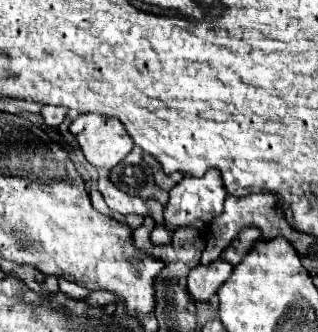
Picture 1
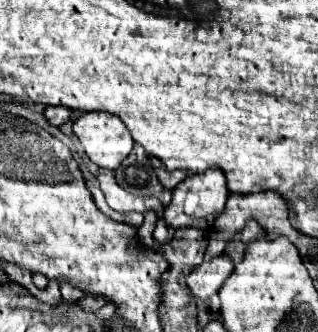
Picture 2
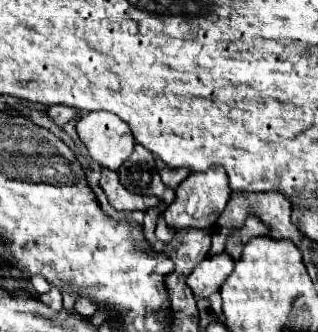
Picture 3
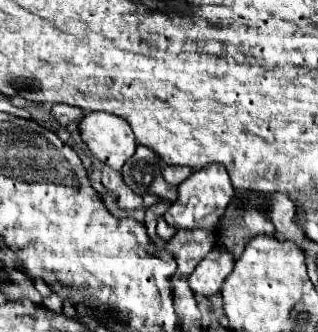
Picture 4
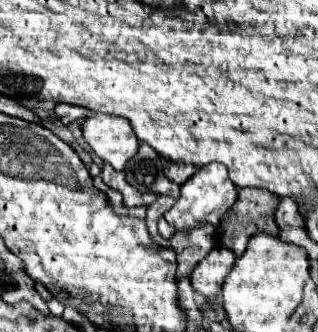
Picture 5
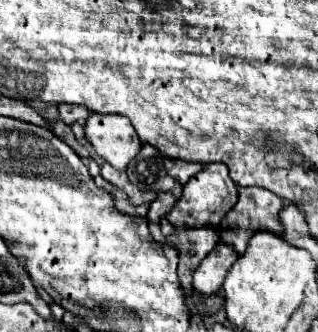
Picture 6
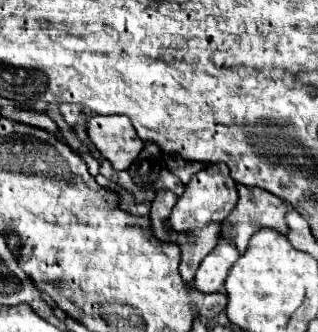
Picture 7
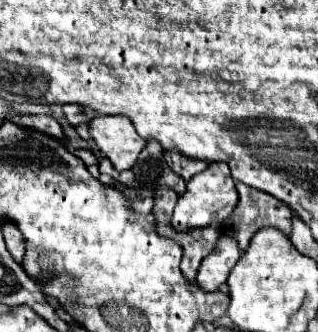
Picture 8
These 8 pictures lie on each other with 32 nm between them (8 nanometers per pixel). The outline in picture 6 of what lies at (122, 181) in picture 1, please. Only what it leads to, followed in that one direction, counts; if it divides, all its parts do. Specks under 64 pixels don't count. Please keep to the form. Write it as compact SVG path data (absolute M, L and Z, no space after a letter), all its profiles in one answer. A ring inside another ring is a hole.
M150 144L142 146L136 160L132 160L128 164L126 174L128 174L130 182L134 186L138 186L140 190L172 192L176 198L182 196L182 184L166 172L164 158Z

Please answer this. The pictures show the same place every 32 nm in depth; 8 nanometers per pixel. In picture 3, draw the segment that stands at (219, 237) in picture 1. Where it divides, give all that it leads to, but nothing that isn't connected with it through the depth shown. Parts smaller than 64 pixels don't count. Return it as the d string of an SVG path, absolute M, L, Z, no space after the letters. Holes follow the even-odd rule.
M234 192L228 208L220 216L216 230L212 234L212 248L214 252L224 252L224 240L232 228L244 224L248 214L258 214L266 224L270 224L272 238L288 238L288 222L290 220L290 200L280 192L262 192L262 194L240 194Z

